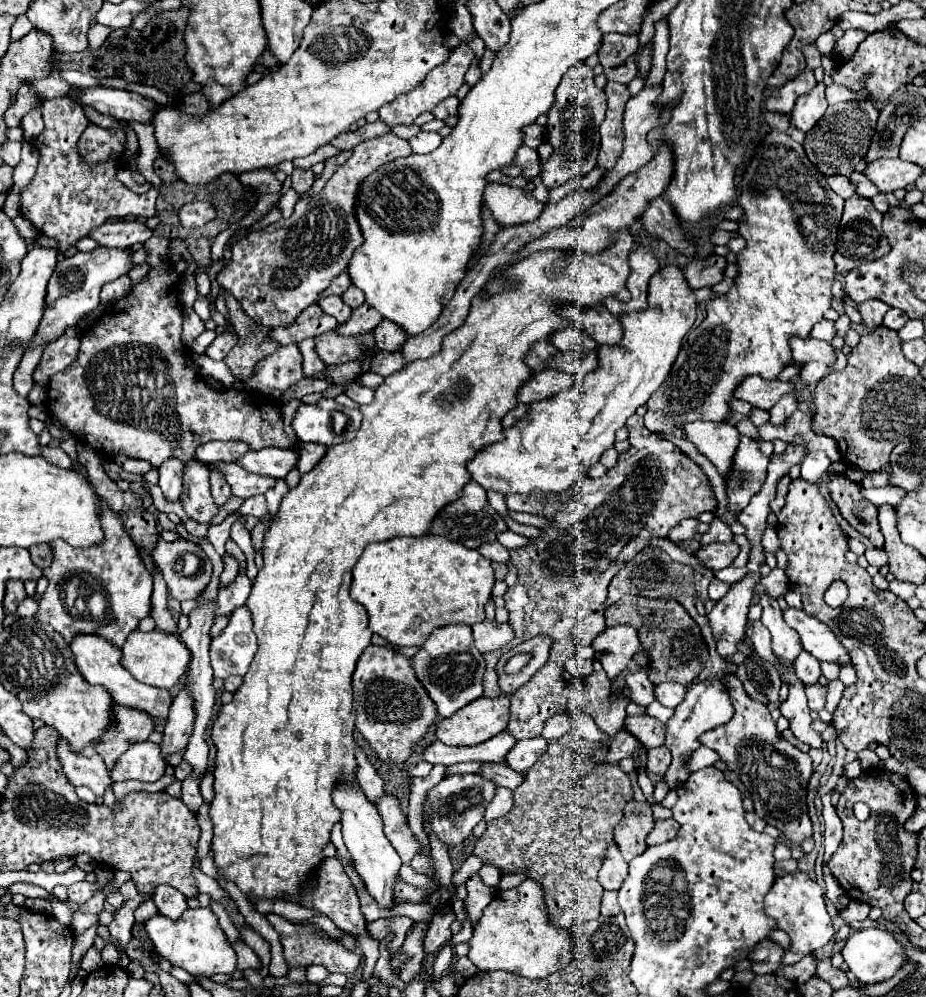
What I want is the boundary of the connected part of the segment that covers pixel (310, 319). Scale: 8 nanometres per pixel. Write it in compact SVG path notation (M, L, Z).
M313 305L301 311L301 315L291 325L275 327L271 331L271 337L281 345L291 345L291 343L301 343L307 337L321 335L321 331L329 331L333 327L337 327L337 321L331 315L323 313L319 305Z

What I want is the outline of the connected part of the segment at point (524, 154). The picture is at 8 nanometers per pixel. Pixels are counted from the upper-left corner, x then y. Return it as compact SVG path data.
M523 145L521 151L517 151L517 165L523 169L523 177L527 177L527 179L537 177L537 173L541 171L541 157L539 157L537 149Z

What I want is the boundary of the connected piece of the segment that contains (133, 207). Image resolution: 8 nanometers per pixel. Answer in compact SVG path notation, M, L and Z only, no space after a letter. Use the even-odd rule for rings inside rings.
M67 97L45 99L41 105L45 129L35 139L39 151L39 167L31 183L21 191L21 215L29 219L39 233L57 241L59 251L65 253L69 247L75 247L77 241L89 237L95 227L101 227L109 217L117 215L132 217L153 217L157 187L149 189L143 195L133 193L123 183L115 179L117 163L87 165L77 151L77 139L81 131L89 125L81 105L73 103Z

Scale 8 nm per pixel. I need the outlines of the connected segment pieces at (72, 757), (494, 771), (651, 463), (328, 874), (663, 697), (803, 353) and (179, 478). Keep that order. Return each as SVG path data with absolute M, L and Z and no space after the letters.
M61 739L59 741L59 757L63 763L63 771L65 771L71 785L75 785L75 787L85 785L97 797L103 797L105 791L113 785L109 769L105 767L101 755L93 747L89 751L83 751L83 755L77 755Z
M485 763L479 769L479 775L483 775L487 781L493 781L497 787L507 787L511 791L523 783L523 775L509 771L509 767L505 767L505 763Z
M633 415L627 421L627 431L629 431L629 449L619 455L619 461L609 473L601 479L585 479L585 483L577 483L581 487L581 497L571 499L565 503L565 507L557 507L557 503L545 503L543 499L525 499L521 495L509 495L507 497L507 507L511 511L525 511L525 513L535 513L553 519L553 527L545 529L541 539L531 539L531 543L523 549L511 551L511 563L517 567L517 571L531 571L531 575L521 575L515 587L507 589L505 593L505 607L509 611L509 623L515 631L515 639L511 645L519 645L531 637L537 635L549 635L553 639L549 661L525 683L511 695L511 719L507 729L511 731L513 737L517 739L529 739L541 735L543 723L555 715L563 713L571 695L571 683L573 675L565 669L565 663L575 655L575 645L573 645L573 627L577 621L583 617L591 615L597 611L605 599L607 599L607 585L613 579L613 575L637 555L637 551L645 549L653 537L667 539L669 531L683 519L687 517L699 517L703 511L715 511L717 499L711 487L709 477L703 473L703 469L689 457L685 455L677 445L673 445L667 439L657 437L651 433L643 423L633 423L641 421L639 415Z
M331 857L331 859L325 859L325 863L321 863L321 871L317 871L317 895L309 895L309 899L305 899L305 907L313 907L317 911L321 911L323 915L327 915L341 931L345 933L351 933L353 937L357 937L359 941L359 949L365 957L365 963L363 963L363 975L361 975L361 981L369 981L373 977L373 969L375 969L375 963L379 959L379 943L375 939L371 939L367 935L367 927L365 927L365 917L359 909L359 897L357 897L357 891L351 883L351 879L347 877L345 869L343 869L343 863L337 859L337 857Z
M661 683L661 685L655 687L655 691L657 691L657 701L661 705L677 709L685 699L687 687L685 685L677 685L677 683Z
M811 337L809 339L793 339L791 351L793 351L793 359L797 363L821 361L829 369L833 369L837 363L837 353L833 351L833 347L827 341L819 341L819 339L811 339Z
M169 459L159 467L159 487L167 501L179 501L183 489L185 465L179 459Z

